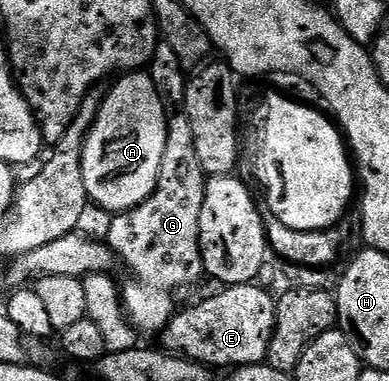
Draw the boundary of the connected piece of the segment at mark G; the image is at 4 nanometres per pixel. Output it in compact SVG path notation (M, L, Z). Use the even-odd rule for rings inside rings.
M177 110L177 113L169 116L167 146L163 150L163 162L159 166L159 178L153 193L129 212L116 213L107 237L114 257L120 263L122 260L133 275L120 289L120 298L129 323L138 333L160 333L174 312L178 311L177 291L203 280L205 267L201 261L199 246L199 214L203 210L206 179L205 171L199 166L199 154L195 154L195 134L191 134L191 122L185 117L184 111Z

